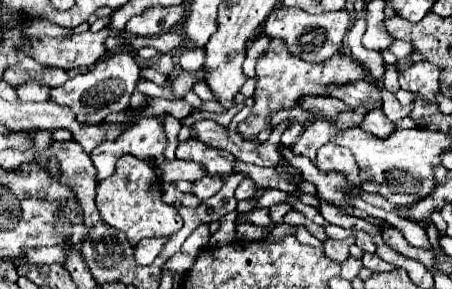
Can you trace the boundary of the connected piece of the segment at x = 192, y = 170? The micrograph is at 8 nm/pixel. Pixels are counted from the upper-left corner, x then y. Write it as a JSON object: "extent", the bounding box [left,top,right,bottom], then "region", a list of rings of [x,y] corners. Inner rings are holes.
{"extent":[158,159,206,183],"region":[[[174,159],[174,161],[168,161],[168,163],[162,163],[158,167],[158,177],[162,175],[162,181],[178,181],[178,179],[186,179],[190,183],[194,181],[200,181],[202,177],[206,177],[206,169],[200,165],[200,163],[194,163],[194,161],[180,161],[180,159]]]}

